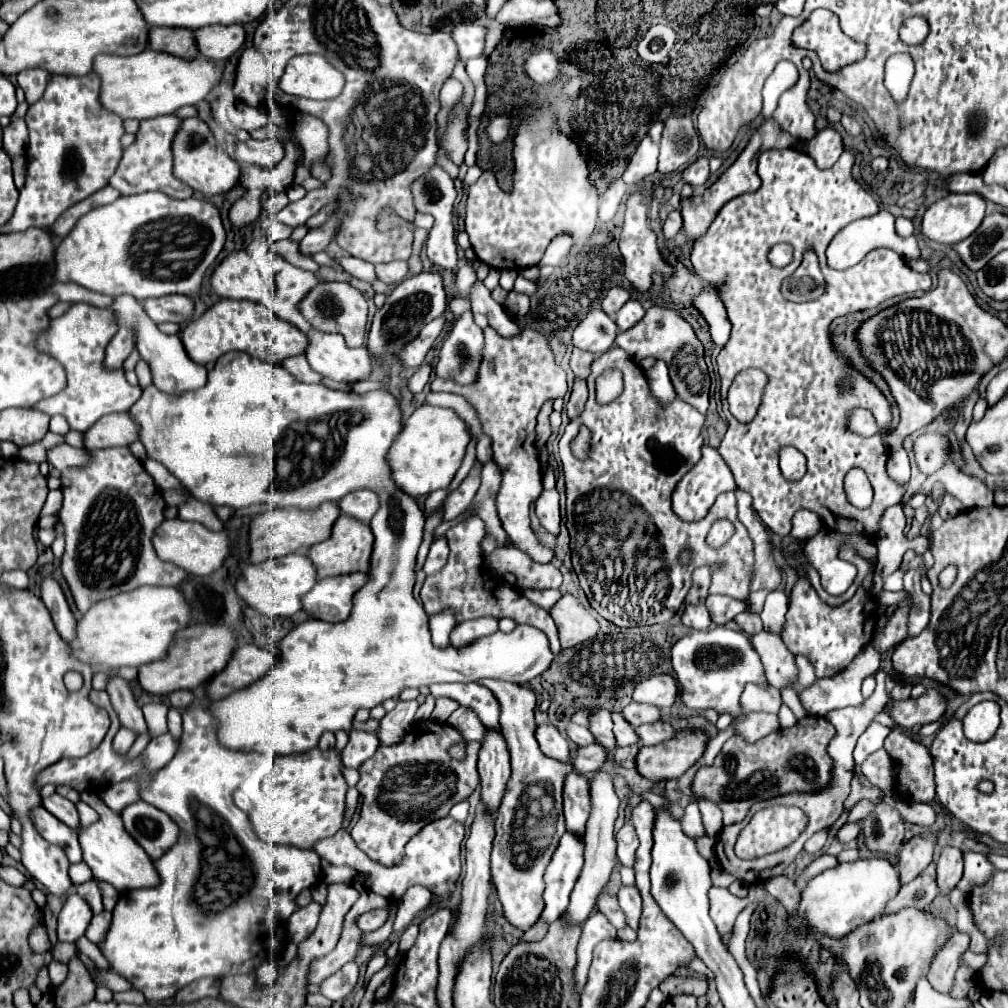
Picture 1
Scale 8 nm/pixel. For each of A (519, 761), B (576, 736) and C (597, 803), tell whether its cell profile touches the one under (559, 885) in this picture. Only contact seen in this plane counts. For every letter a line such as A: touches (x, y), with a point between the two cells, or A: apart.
A: touches (544, 874)
B: apart
C: touches (577, 877)

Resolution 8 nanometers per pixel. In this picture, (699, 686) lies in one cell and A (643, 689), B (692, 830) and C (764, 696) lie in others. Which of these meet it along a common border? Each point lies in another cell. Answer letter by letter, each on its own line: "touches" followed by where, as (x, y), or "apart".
A: touches (676, 685)
B: apart
C: touches (743, 691)

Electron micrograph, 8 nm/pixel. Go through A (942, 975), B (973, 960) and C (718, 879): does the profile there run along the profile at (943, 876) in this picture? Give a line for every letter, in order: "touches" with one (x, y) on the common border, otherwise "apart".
A: apart
B: apart
C: apart

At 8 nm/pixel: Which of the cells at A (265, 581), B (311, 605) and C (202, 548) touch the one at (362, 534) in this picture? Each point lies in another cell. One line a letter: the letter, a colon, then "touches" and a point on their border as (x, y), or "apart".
A: touches (313, 565)
B: touches (341, 574)
C: apart

